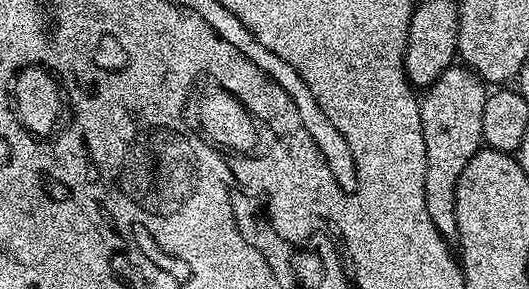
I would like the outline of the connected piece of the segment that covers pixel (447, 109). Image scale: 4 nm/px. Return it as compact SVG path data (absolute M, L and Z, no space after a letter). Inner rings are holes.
M454 63L443 71L443 75L439 75L439 79L435 79L435 83L431 83L429 88L424 90L423 96L420 98L423 147L427 155L427 171L423 175L423 199L427 202L427 215L431 215L431 223L435 223L435 231L439 231L439 235L442 239L450 243L456 242L459 238L459 223L457 222L457 184L463 175L463 167L467 167L469 160L483 148L483 107L485 106L486 96L486 82L482 81L472 69L466 69L464 64Z

